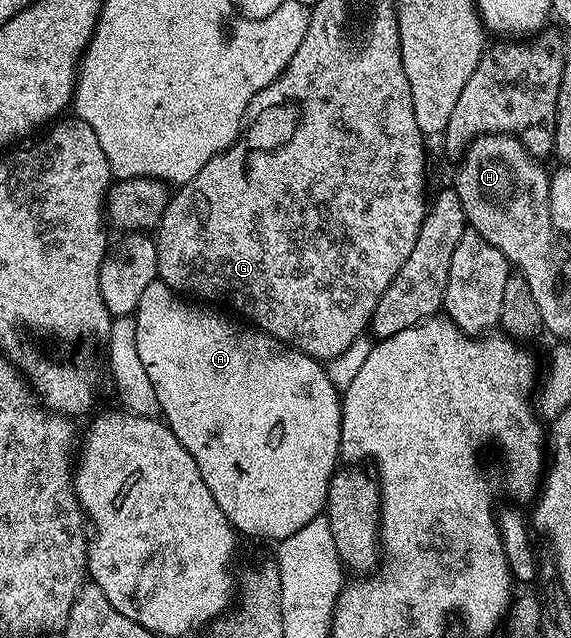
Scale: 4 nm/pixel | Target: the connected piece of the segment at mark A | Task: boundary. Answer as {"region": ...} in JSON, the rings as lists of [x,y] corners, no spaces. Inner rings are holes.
{"region":[[[156,278],[149,282],[145,294],[141,294],[141,302],[137,306],[134,317],[137,322],[137,354],[141,358],[141,366],[145,366],[145,374],[149,374],[149,382],[153,384],[153,391],[157,394],[159,411],[162,419],[177,434],[181,446],[193,454],[197,462],[197,470],[201,470],[201,478],[205,486],[209,486],[209,494],[221,506],[225,518],[231,523],[236,533],[247,536],[256,536],[259,540],[278,542],[289,538],[301,530],[301,526],[308,524],[314,516],[320,515],[327,507],[327,491],[329,482],[337,471],[340,463],[339,443],[341,442],[341,403],[340,389],[331,381],[328,369],[312,356],[289,348],[280,340],[274,340],[266,332],[260,332],[254,326],[242,328],[230,315],[222,316],[222,311],[208,306],[203,302],[192,302],[180,293],[173,291],[169,285]]]}

